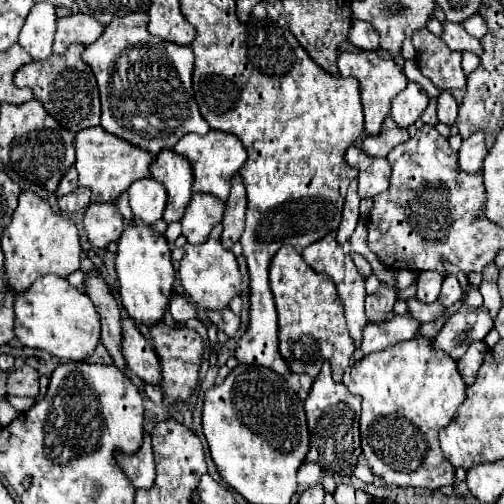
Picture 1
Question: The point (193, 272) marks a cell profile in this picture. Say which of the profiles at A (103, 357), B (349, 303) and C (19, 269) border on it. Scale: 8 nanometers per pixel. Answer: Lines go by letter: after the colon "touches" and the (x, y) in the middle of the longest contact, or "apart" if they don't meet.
A: apart
B: apart
C: apart

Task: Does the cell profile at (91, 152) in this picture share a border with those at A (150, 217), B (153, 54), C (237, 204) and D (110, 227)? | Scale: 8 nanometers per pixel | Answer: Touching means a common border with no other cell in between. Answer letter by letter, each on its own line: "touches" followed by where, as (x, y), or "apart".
A: touches (136, 181)
B: touches (126, 141)
C: apart
D: touches (102, 202)

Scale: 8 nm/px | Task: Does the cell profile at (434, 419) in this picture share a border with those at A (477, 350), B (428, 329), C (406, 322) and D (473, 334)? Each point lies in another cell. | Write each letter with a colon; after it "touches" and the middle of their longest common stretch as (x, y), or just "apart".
A: touches (460, 374)
B: touches (423, 336)
C: touches (389, 347)
D: touches (441, 352)

